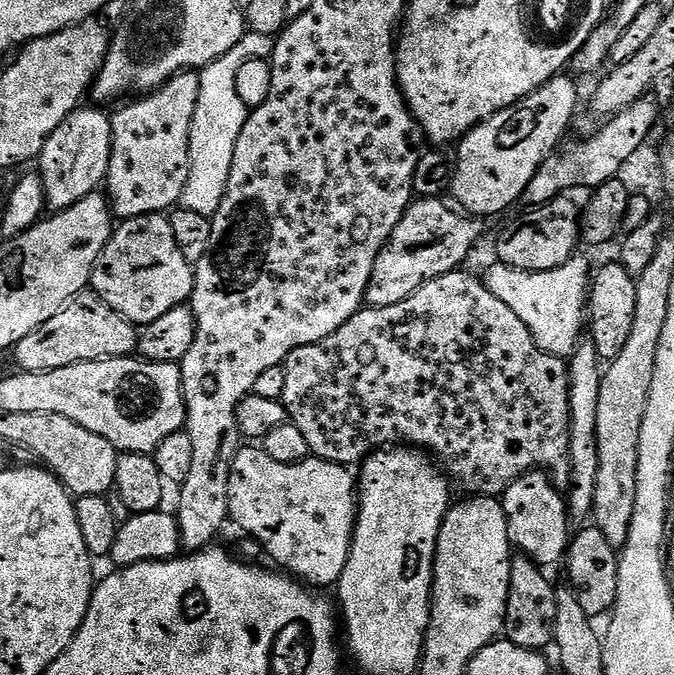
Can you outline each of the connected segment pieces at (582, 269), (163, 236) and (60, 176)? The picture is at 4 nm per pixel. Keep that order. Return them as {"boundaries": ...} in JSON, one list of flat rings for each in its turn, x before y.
{"boundaries":[[[583,254,571,256,562,266,545,272,523,272,517,268,508,268,505,264,499,262,492,262,492,265,485,272,482,272,482,279,490,290,490,294,494,294,494,298,506,302,506,306,510,306,510,310,514,310,514,314,518,314,518,318,522,318,522,322,526,322,526,330,531,334,537,348,541,348,552,356,571,357,572,351,575,350,576,345,582,339,580,331,583,328,585,331,586,328,590,268,588,272,588,260]],[[157,214,125,220,113,231,94,266,90,288,131,324,143,326,180,304,188,304,195,281,193,265,182,258,167,215]],[[92,107,96,108,75,108,66,122,46,138,46,146,38,157,38,171,46,186,46,202,53,213,65,212,74,202,82,202,82,198,97,191,108,179,112,117,103,107]]]}

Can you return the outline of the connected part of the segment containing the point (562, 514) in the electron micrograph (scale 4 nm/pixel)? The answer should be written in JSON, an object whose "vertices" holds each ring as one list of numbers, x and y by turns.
{"vertices":[[537,470,518,477,502,497,508,537,512,539,513,549,528,556,541,566,556,564,565,559,570,543,570,517,568,506,561,489,552,483,545,473]]}

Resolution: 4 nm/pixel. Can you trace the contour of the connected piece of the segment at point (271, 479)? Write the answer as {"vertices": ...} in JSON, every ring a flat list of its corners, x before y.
{"vertices":[[241,447,230,470,228,514,231,523,236,523,245,532,245,537,255,540,263,555,268,555,273,560,273,565,299,578,305,585,335,585,348,561,348,552,352,548,352,532,356,529,358,480,353,473,351,476,348,472,351,471,345,465,329,460,309,458,299,460,296,464,287,464,274,462,274,458,270,458,263,447]]}

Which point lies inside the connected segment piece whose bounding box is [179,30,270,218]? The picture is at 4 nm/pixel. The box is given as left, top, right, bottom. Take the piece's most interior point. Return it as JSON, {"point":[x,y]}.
{"point":[218,119]}

